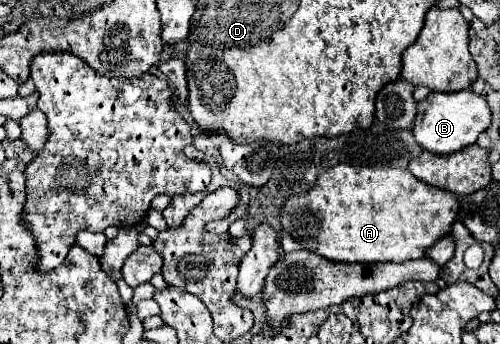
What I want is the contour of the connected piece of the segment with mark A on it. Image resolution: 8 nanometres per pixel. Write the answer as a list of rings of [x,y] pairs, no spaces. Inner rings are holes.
[[[339,163],[331,167],[331,175],[321,175],[315,185],[303,195],[291,195],[281,207],[281,225],[295,241],[307,251],[317,251],[317,255],[343,263],[377,263],[391,261],[403,263],[409,259],[425,257],[425,249],[431,247],[439,237],[447,235],[451,223],[459,211],[457,197],[449,191],[431,187],[419,181],[407,169],[393,167],[353,167]]]

